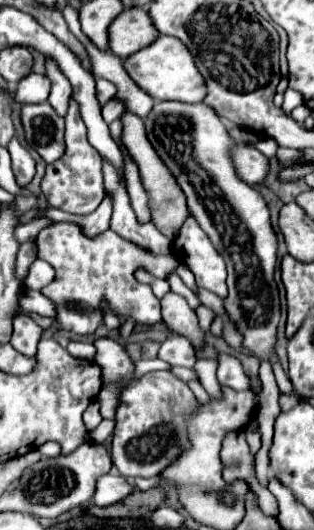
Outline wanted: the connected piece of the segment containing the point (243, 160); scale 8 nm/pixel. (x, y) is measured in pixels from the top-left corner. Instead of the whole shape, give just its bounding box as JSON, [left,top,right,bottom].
[233,145,271,185]

